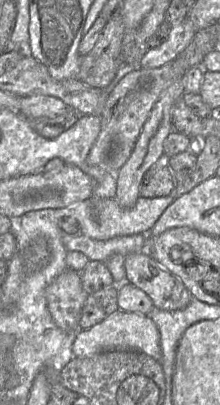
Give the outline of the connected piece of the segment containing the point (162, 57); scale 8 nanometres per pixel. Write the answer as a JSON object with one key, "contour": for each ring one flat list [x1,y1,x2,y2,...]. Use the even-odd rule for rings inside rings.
{"contour":[[187,17,180,23,171,26,165,41,157,47,147,48,143,54,140,66,158,68,173,61,191,42,195,29]]}

